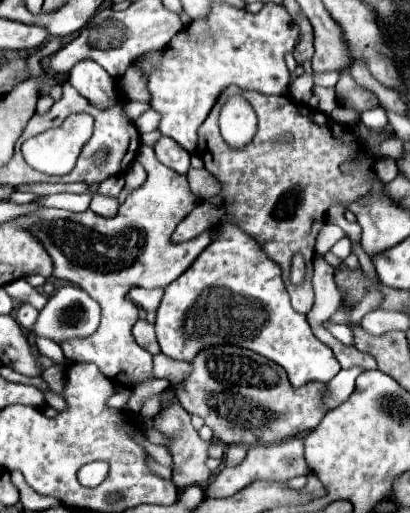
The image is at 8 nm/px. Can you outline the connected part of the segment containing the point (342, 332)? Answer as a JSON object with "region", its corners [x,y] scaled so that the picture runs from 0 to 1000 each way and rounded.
{"region":[[[795,624],[785,635],[790,635],[805,651],[815,651],[834,671],[859,671],[859,647],[854,647],[854,639],[849,639],[844,632],[820,632],[820,628]]]}

